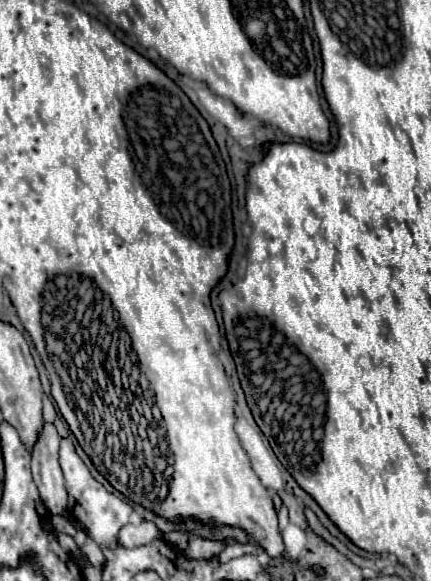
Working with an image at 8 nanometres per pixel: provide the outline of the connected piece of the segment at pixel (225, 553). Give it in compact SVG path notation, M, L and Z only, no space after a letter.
M235 543L235 545L225 547L225 549L217 555L217 559L223 559L223 563L227 563L227 559L235 559L235 557L241 557L241 555L245 555L245 553L253 553L253 551L261 553L261 549L259 549L255 543L247 543L247 545L239 545L239 543Z

